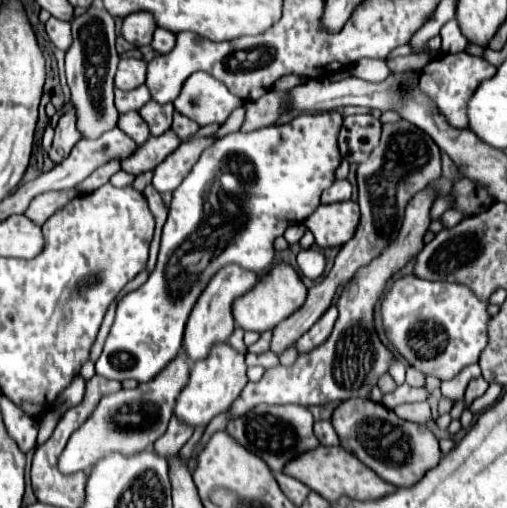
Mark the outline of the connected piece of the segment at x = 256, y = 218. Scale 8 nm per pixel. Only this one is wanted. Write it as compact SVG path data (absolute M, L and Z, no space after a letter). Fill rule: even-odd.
M332 111L324 115L298 115L284 125L262 127L252 133L230 133L214 141L184 177L182 185L172 193L168 221L162 231L160 255L148 281L128 293L116 309L114 325L106 337L104 351L96 361L96 373L106 379L154 379L182 349L182 335L192 307L210 283L210 279L226 265L236 263L246 271L264 273L274 263L274 239L290 225L304 221L320 205L320 193L332 185L334 169L340 165L336 145L342 117Z

